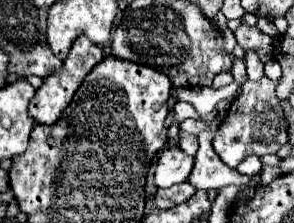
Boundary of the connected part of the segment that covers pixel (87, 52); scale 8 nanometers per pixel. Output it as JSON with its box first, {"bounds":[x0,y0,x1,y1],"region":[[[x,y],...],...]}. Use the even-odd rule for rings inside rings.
{"bounds":[29,36,105,124],"region":[[[79,36],[73,46],[71,46],[71,52],[69,56],[65,58],[61,70],[53,72],[51,76],[47,76],[41,84],[41,88],[37,88],[35,96],[31,98],[29,102],[29,116],[37,122],[37,124],[55,124],[57,118],[61,116],[61,112],[69,106],[73,94],[77,92],[77,88],[81,86],[81,82],[85,80],[85,76],[93,70],[93,66],[97,66],[101,60],[105,58],[105,52],[101,46],[97,46],[95,42],[91,42],[89,38],[85,36]]]}

